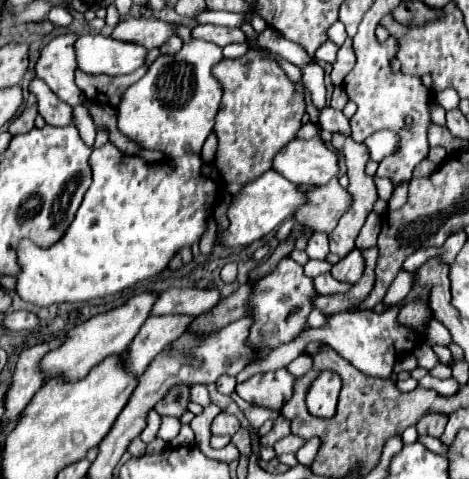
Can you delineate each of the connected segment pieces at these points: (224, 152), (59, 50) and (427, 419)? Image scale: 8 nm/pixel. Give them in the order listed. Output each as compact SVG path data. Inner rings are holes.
M248 50L240 58L224 58L212 68L214 78L222 84L222 110L215 118L214 132L218 136L218 150L216 150L216 170L220 172L222 180L226 182L226 190L236 194L240 186L256 180L260 174L272 168L272 158L278 150L282 150L300 130L302 116L304 116L304 98L296 90L296 86L288 80L286 72L278 66L278 62L266 58L262 52Z
M66 32L56 36L40 54L40 60L36 64L36 76L40 76L50 90L68 106L82 104L84 96L74 84L74 70L76 70L76 52L74 42L78 40L78 34Z
M426 414L418 420L416 424L416 430L420 434L430 434L430 436L440 436L440 432L444 430L444 424L446 424L446 416L444 414Z

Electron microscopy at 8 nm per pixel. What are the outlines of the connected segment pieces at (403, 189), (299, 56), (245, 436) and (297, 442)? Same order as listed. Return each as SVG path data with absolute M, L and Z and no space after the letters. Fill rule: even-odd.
M403 182L393 192L388 202L390 210L396 210L398 208L401 208L406 203L407 196L408 196L408 186L409 186L409 183Z
M250 23L243 24L241 29L247 37L254 39L260 46L264 46L266 50L272 50L274 54L282 56L284 60L292 62L292 64L298 66L298 68L304 68L304 66L308 66L308 64L316 64L316 58L312 58L312 56L308 56L306 52L302 52L300 46L296 46L296 44L290 42L290 40L286 40L286 38L284 38L280 32L276 32L276 30L266 28L262 34L258 34Z
M240 428L238 432L232 437L231 442L237 447L242 456L249 457L251 454L251 438L249 432Z
M286 436L286 438L282 438L282 440L278 440L276 444L274 444L274 450L276 450L276 454L280 456L280 454L286 454L286 452L296 452L300 446L304 444L304 440L300 440L298 436Z

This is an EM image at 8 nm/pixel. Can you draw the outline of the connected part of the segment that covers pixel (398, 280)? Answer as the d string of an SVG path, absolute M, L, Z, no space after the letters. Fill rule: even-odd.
M400 272L394 278L394 282L390 284L390 288L388 288L388 292L386 292L386 296L384 296L382 302L386 306L394 306L394 304L402 302L404 296L408 294L408 290L410 290L410 284L412 284L412 274L410 272Z

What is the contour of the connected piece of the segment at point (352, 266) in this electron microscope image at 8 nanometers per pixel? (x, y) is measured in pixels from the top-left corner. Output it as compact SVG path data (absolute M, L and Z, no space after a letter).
M360 250L350 252L346 258L342 258L332 270L330 274L338 280L338 282L348 282L348 284L356 284L360 280L364 272L364 262L360 256Z

